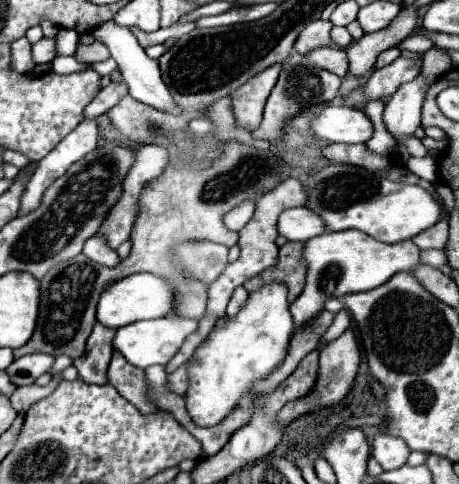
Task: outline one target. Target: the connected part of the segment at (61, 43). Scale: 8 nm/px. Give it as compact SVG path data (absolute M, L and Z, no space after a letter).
M60 28L56 36L56 56L72 56L79 41L75 30Z

